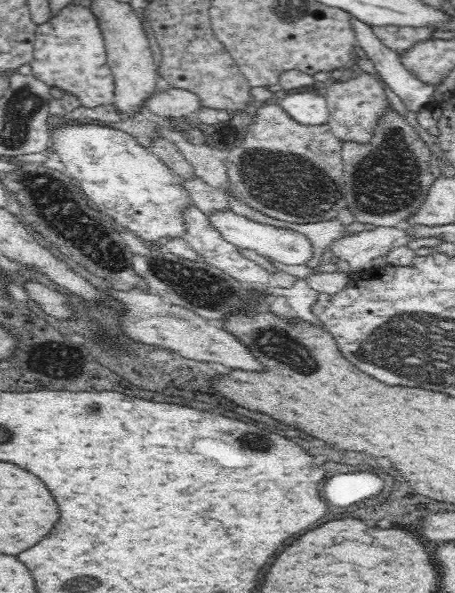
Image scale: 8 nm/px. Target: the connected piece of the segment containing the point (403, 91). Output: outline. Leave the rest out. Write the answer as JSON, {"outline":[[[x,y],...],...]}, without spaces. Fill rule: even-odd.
{"outline":[[[351,17],[353,30],[356,31],[358,45],[365,51],[367,58],[375,66],[383,81],[401,98],[405,108],[419,114],[433,100],[436,87],[417,81],[399,62],[398,54],[384,46],[372,31],[371,26],[362,24]]]}

